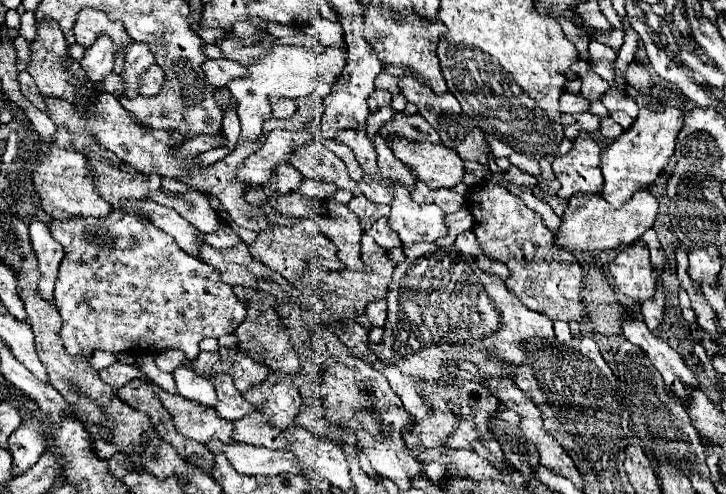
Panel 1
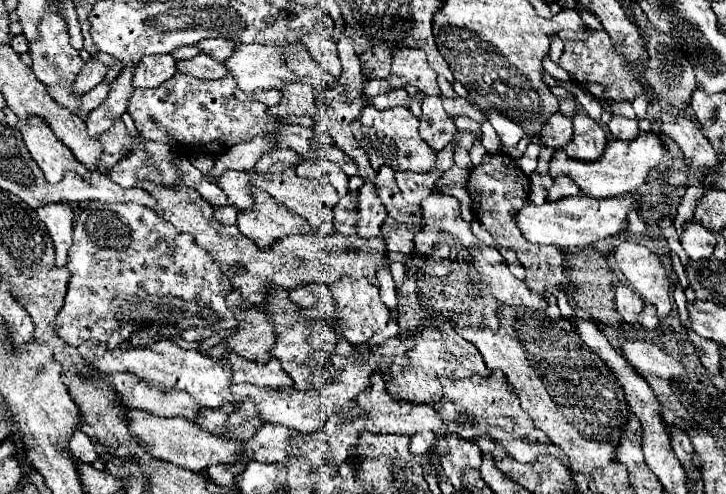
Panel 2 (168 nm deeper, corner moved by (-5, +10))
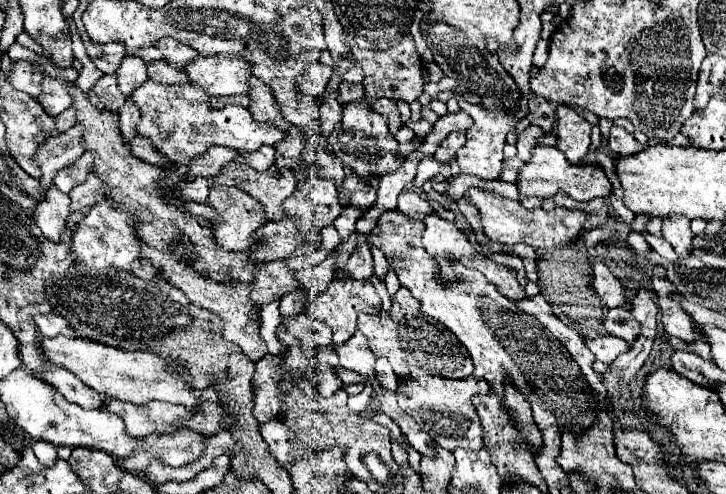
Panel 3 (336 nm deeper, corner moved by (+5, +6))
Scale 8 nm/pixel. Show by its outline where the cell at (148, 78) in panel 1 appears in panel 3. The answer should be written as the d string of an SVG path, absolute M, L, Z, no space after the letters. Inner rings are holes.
M125 57L117 69L117 85L125 97L129 97L137 87L147 81L147 67L145 61L139 57Z

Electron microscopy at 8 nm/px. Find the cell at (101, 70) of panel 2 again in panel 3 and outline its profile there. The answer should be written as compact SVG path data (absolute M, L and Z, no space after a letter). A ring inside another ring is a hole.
M43 77L43 81L41 81L41 97L37 97L37 101L41 103L41 107L45 109L47 115L55 117L61 111L71 107L71 97L67 93L69 85L73 85L73 83L63 81L63 79Z

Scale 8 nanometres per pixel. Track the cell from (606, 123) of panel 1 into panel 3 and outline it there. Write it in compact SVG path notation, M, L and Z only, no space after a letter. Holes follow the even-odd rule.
M613 125L611 135L609 135L609 149L615 155L629 155L629 153L635 153L635 151L641 151L643 145L631 133L627 133L625 129Z

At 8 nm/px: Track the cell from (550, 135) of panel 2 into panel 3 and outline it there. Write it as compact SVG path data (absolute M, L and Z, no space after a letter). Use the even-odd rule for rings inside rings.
M531 125L523 133L519 133L515 147L517 147L517 157L521 161L529 161L531 151L537 147L537 137L541 137L541 135L543 135L543 129L539 129L535 125Z

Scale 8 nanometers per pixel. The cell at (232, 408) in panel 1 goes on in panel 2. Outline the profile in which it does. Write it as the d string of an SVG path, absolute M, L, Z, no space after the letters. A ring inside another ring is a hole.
M171 339L157 341L149 347L131 347L127 351L121 349L107 349L105 345L95 345L91 341L81 343L79 347L81 357L101 373L115 373L115 371L129 371L137 377L149 381L155 387L163 389L183 389L195 397L197 403L217 409L221 403L235 403L235 397L231 393L231 365L227 359L213 359L207 355L201 355L199 351L185 351L177 347Z

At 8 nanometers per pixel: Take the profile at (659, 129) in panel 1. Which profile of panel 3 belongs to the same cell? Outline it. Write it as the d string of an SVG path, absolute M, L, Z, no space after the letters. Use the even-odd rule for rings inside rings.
M535 147L531 159L517 171L515 185L519 189L519 201L525 197L553 197L557 191L567 193L575 201L591 201L595 197L607 197L613 187L607 175L601 169L593 169L593 165L573 165L569 163L557 147Z

